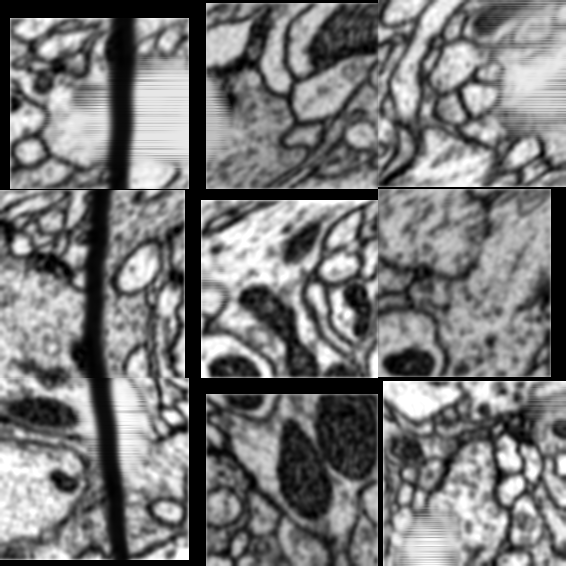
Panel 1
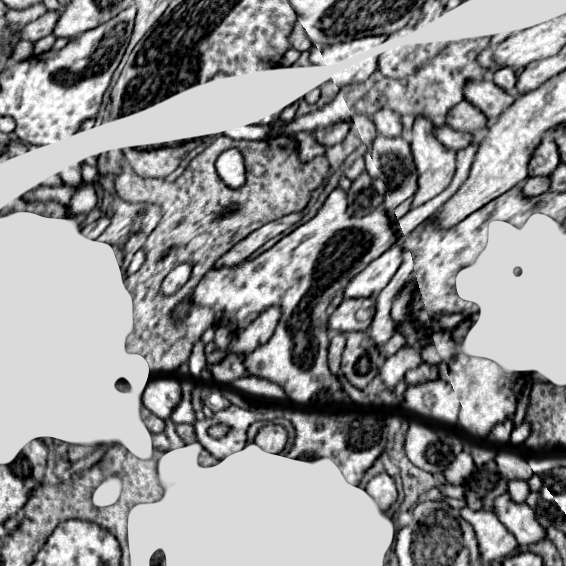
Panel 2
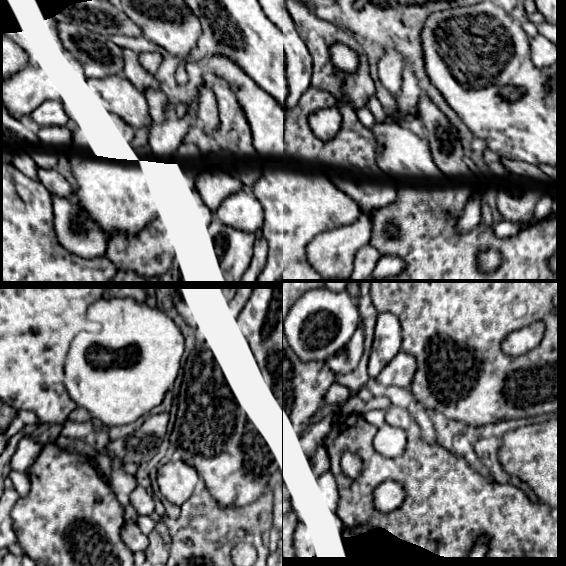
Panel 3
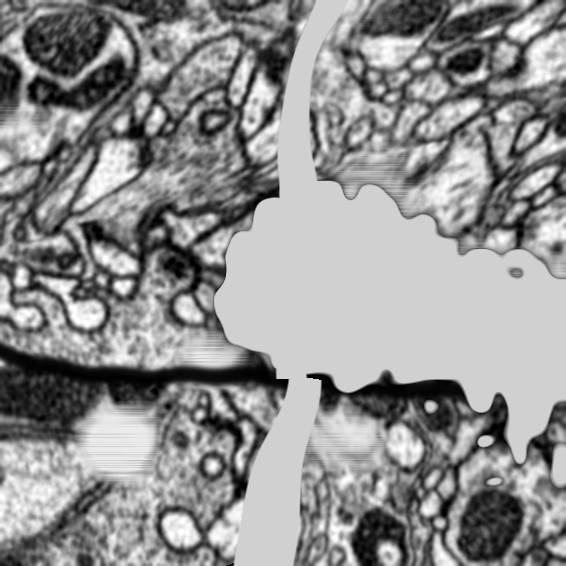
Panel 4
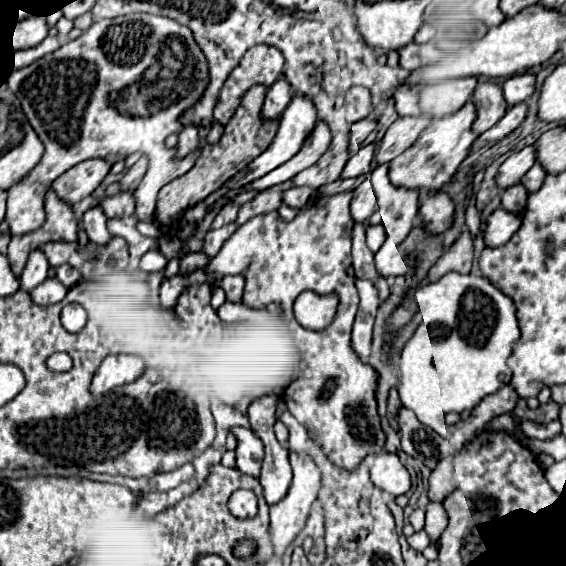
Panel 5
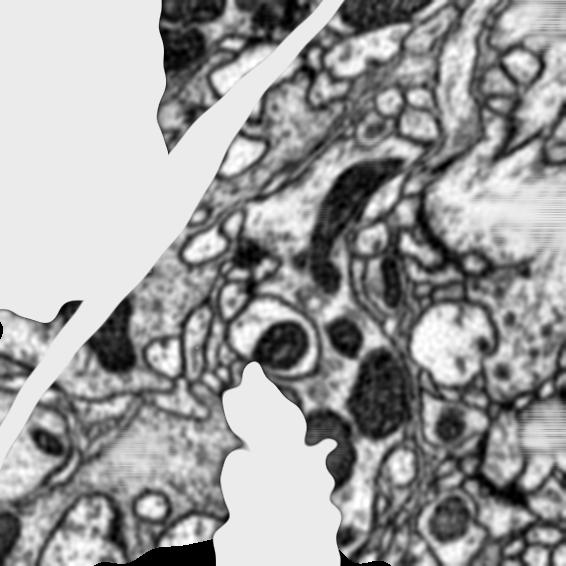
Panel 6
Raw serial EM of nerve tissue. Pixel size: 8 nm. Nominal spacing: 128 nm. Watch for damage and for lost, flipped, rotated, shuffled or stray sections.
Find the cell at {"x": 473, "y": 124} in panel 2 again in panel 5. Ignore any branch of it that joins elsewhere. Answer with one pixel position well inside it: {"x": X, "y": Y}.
{"x": 490, "y": 105}

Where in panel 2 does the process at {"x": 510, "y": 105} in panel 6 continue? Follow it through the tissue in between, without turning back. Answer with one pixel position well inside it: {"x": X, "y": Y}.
{"x": 455, "y": 141}

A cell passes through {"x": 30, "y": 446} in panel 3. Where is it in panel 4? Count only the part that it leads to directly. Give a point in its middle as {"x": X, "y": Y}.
{"x": 557, "y": 435}

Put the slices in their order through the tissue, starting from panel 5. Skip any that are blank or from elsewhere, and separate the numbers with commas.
5, 4, 3, 1, 6, 2

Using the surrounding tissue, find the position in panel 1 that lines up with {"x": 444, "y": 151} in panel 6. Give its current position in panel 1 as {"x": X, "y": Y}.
{"x": 399, "y": 176}

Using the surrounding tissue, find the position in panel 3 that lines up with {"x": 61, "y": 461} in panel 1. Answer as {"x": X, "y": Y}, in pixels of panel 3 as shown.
{"x": 543, "y": 433}

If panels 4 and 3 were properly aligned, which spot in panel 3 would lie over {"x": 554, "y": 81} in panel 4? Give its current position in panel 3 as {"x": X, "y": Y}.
{"x": 8, "y": 92}

